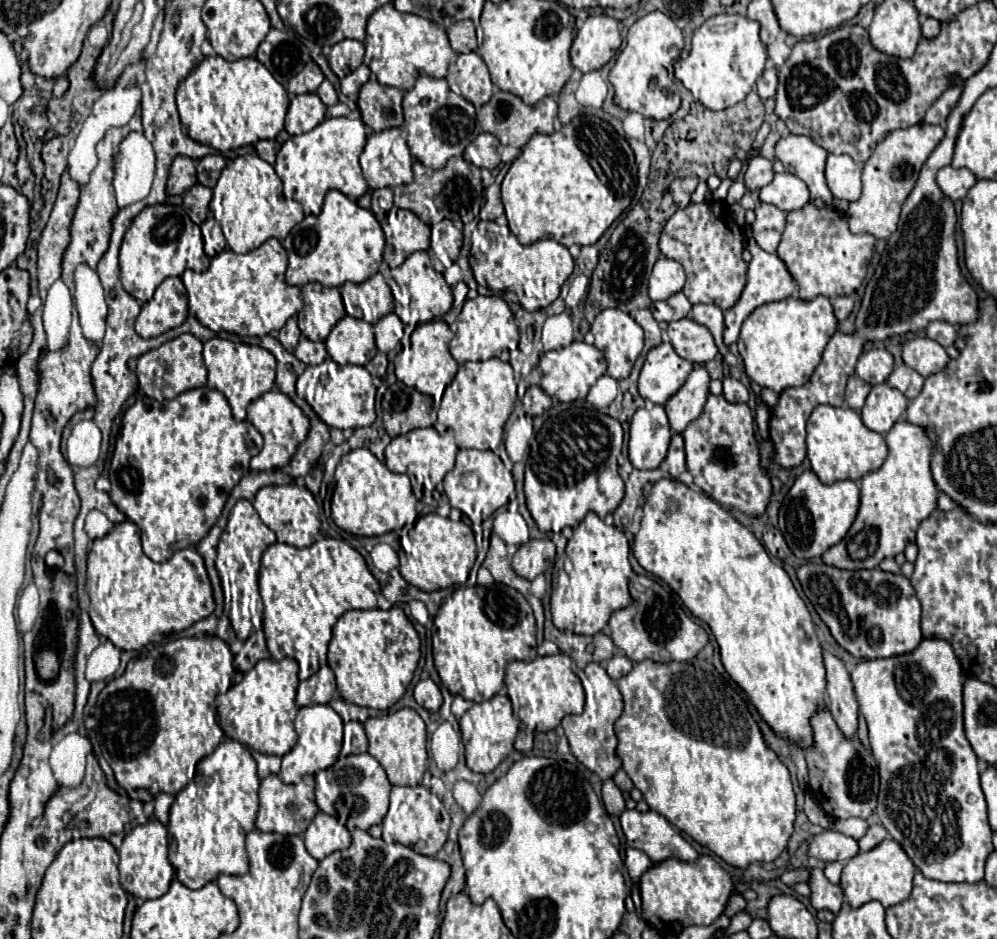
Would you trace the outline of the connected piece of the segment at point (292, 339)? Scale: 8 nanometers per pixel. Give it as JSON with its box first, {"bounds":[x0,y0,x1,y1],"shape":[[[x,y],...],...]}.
{"bounds":[278,318,300,352],"shape":[[[290,318],[290,320],[282,326],[282,330],[278,332],[278,340],[280,340],[280,344],[282,344],[288,352],[294,352],[296,344],[298,344],[298,340],[300,340],[300,328],[298,328],[298,324],[296,324],[296,318]]]}

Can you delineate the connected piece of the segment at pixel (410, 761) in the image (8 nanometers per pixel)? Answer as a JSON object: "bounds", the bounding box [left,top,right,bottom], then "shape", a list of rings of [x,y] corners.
{"bounds":[364,708,428,786],"shape":[[[402,708],[382,716],[382,718],[368,718],[364,722],[364,730],[370,742],[368,752],[382,764],[392,784],[400,786],[418,786],[428,770],[428,754],[426,754],[426,724],[412,708]]]}

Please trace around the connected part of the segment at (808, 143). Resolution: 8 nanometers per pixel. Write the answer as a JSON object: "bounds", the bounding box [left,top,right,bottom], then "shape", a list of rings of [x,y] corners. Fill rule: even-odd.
{"bounds":[776,134,834,206],"shape":[[[788,134],[776,142],[776,158],[788,172],[806,182],[814,206],[830,206],[834,202],[824,178],[828,152],[820,148],[810,136]]]}

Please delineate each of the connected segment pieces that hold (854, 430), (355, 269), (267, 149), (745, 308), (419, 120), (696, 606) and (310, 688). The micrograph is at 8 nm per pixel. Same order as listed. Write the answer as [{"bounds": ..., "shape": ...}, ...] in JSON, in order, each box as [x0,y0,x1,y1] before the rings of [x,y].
[{"bounds":[806,404,888,484],"shape":[[[820,404],[812,410],[806,422],[806,430],[808,430],[806,438],[808,460],[812,464],[812,470],[824,484],[832,484],[838,480],[858,480],[864,474],[878,470],[888,456],[884,436],[874,430],[868,430],[860,414],[852,408],[842,408],[842,406],[836,408]]]},{"bounds":[284,190,384,288],"shape":[[[330,190],[326,194],[320,216],[308,216],[296,224],[284,240],[288,252],[286,282],[304,286],[318,282],[322,286],[340,288],[344,282],[364,282],[378,272],[384,250],[384,232],[370,210],[360,208],[342,192]]]},{"bounds":[256,140,278,164],"shape":[[[260,140],[256,144],[256,152],[262,160],[266,160],[268,164],[274,164],[276,160],[276,150],[278,150],[278,144],[274,140]]]},{"bounds":[724,238,798,346],"shape":[[[752,238],[748,240],[746,248],[752,252],[752,262],[750,262],[750,266],[748,266],[748,284],[746,284],[746,288],[744,288],[744,292],[742,292],[738,304],[736,304],[734,308],[730,308],[728,312],[724,312],[724,324],[726,324],[726,326],[724,326],[724,344],[726,344],[726,346],[730,346],[730,344],[734,344],[734,342],[738,340],[740,326],[742,326],[742,322],[748,318],[748,314],[750,314],[754,308],[762,306],[764,302],[784,300],[784,298],[788,298],[788,296],[792,296],[792,294],[796,292],[796,288],[798,288],[796,282],[794,282],[794,278],[792,278],[792,274],[788,272],[786,264],[780,260],[778,254],[770,254],[770,252],[760,250],[760,246],[756,246],[756,242],[754,242]]]},{"bounds":[404,76,476,168],"shape":[[[420,76],[412,90],[404,94],[404,126],[408,132],[408,148],[410,154],[428,168],[442,168],[448,158],[460,156],[468,142],[474,140],[476,112],[474,106],[454,94],[446,80],[436,80],[430,76]]]},{"bounds":[632,478,826,746],"shape":[[[676,478],[654,482],[644,496],[644,516],[632,546],[636,560],[644,570],[662,578],[682,598],[688,610],[710,626],[720,646],[726,672],[750,696],[770,728],[788,740],[796,740],[800,746],[808,746],[808,742],[812,742],[812,728],[808,722],[818,706],[824,704],[826,674],[810,612],[798,596],[790,576],[782,566],[770,560],[762,542],[714,498],[692,490]]]},{"bounds":[296,666,336,706],"shape":[[[322,666],[312,678],[300,682],[296,704],[312,706],[312,704],[328,704],[336,692],[336,678],[328,666]]]}]

